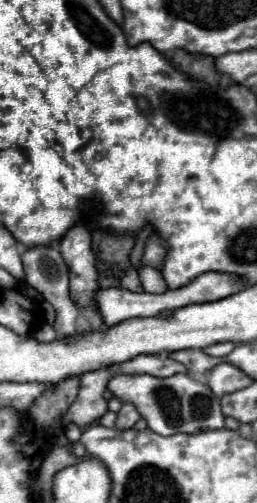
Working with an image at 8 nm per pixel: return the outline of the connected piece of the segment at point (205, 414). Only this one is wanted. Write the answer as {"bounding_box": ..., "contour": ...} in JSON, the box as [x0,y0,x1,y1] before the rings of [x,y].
{"bounding_box":[108,375,224,435],"contour":[[[172,375],[166,379],[158,377],[112,377],[108,381],[108,389],[120,399],[120,401],[130,401],[136,405],[140,415],[146,419],[148,427],[158,433],[158,435],[176,435],[176,433],[186,433],[186,435],[196,435],[204,431],[216,431],[224,429],[224,415],[220,409],[220,401],[214,397],[208,385],[194,381],[190,375]]]}

